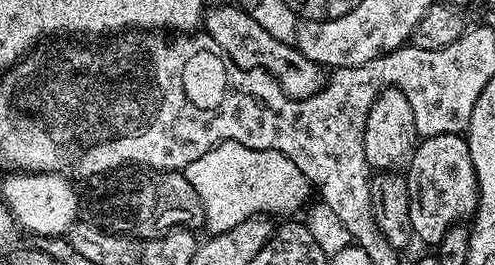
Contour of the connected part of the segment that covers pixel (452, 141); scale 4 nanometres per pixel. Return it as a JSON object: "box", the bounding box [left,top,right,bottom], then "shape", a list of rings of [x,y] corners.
{"box":[405,134,479,248],"shape":[[[442,134],[424,138],[415,147],[411,163],[405,168],[409,215],[414,237],[431,248],[438,247],[449,228],[466,223],[479,206],[479,185],[466,137]]]}

